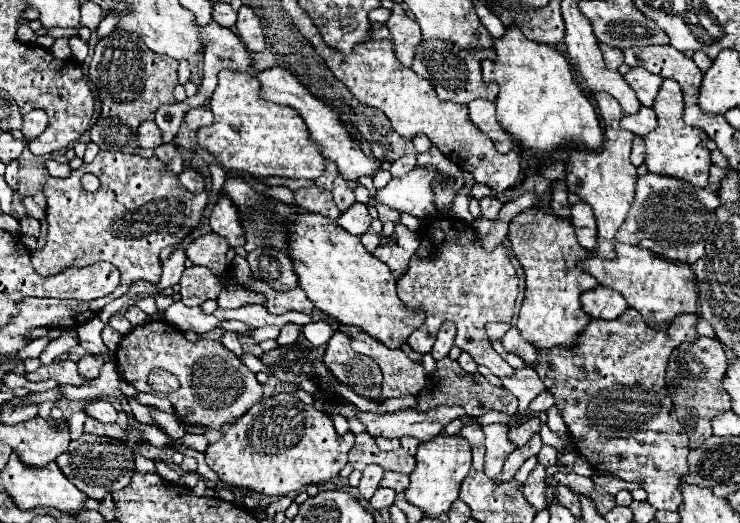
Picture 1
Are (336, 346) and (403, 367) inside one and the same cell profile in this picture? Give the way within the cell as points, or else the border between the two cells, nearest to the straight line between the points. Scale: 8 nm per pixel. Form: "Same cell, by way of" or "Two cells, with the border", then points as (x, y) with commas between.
Two cells, with the border (351, 338), (351, 347), (355, 351), (368, 355), (379, 365), (383, 376), (382, 399)

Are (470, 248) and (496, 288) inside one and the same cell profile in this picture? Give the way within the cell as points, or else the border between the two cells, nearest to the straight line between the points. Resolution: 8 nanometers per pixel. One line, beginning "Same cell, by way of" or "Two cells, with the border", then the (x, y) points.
Same cell, by way of (501, 271)

